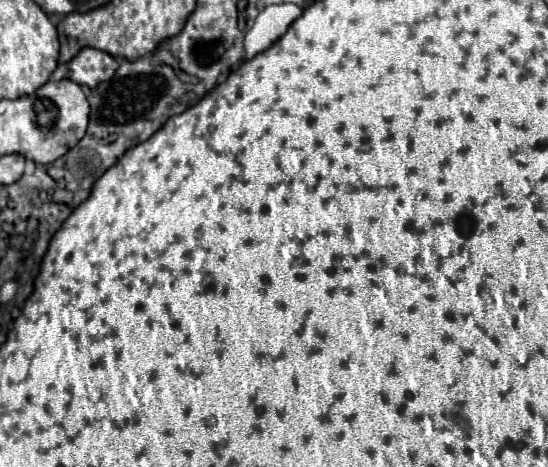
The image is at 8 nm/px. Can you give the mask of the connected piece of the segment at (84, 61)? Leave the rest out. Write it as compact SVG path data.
M83 48L73 60L59 64L51 80L69 78L81 86L95 88L101 82L113 78L117 68L119 68L119 62L113 56L95 48Z

